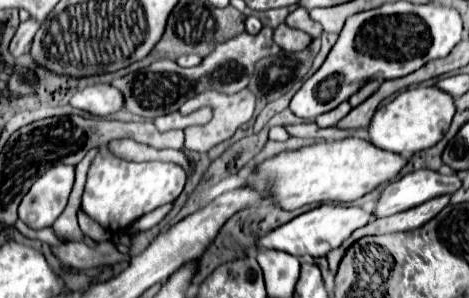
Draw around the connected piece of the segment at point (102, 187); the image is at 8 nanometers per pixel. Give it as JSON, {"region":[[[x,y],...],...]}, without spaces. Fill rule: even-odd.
{"region":[[[101,146],[93,158],[83,194],[83,210],[97,220],[105,230],[119,232],[131,226],[143,214],[171,204],[185,186],[185,170],[171,162],[131,162],[115,156],[107,146]]]}

